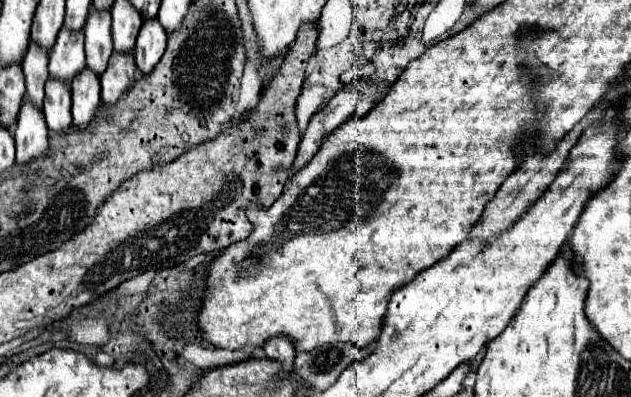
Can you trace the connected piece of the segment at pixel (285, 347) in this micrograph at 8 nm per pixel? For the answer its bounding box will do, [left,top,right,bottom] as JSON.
[264,336,296,372]

